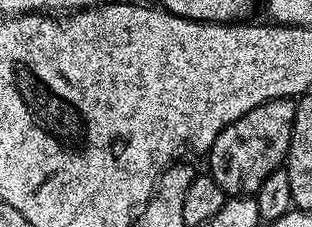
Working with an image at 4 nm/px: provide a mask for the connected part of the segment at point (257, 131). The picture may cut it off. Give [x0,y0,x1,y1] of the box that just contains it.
[206,99,296,196]

